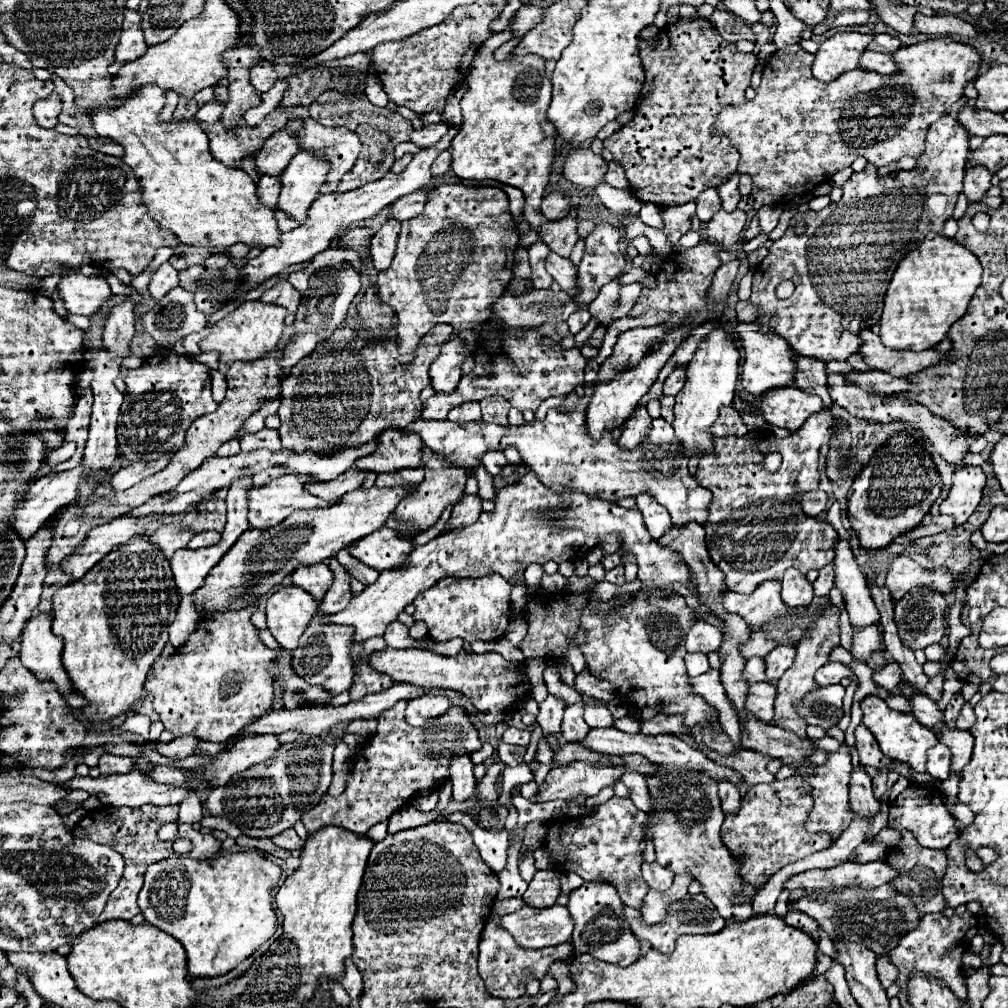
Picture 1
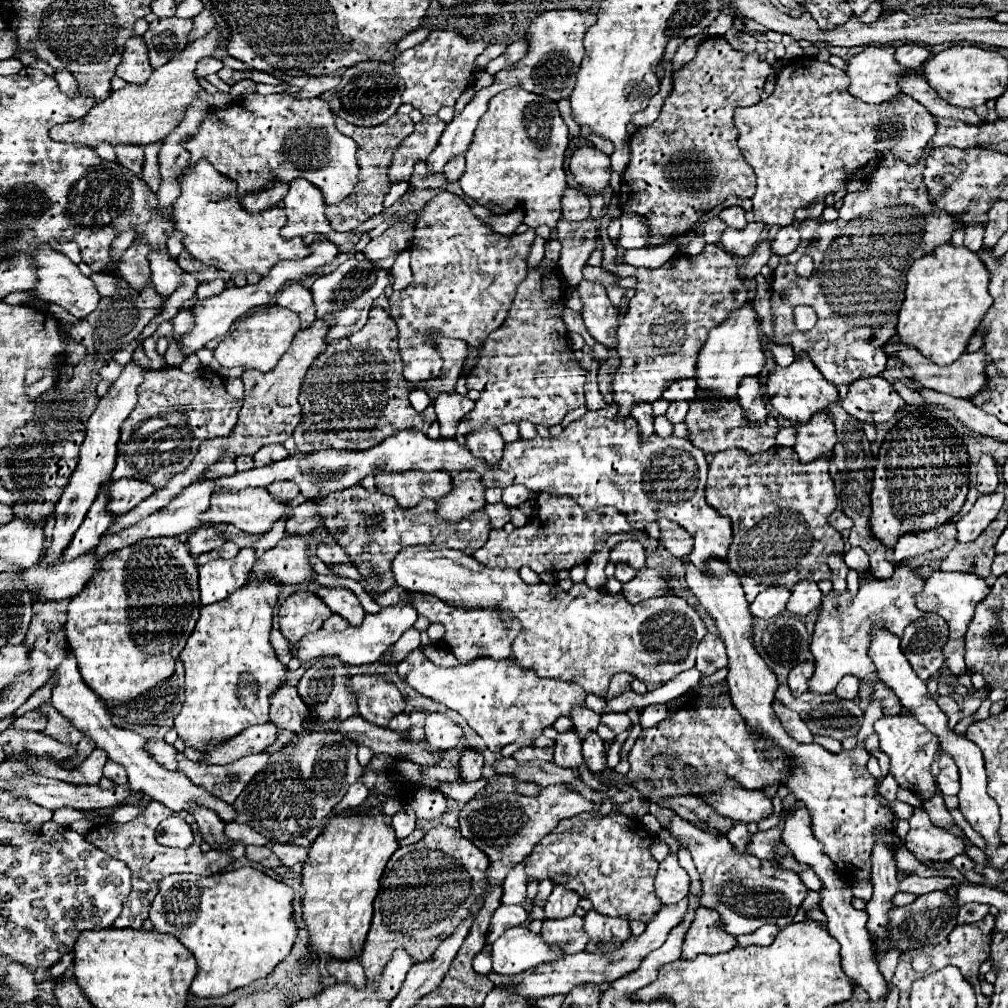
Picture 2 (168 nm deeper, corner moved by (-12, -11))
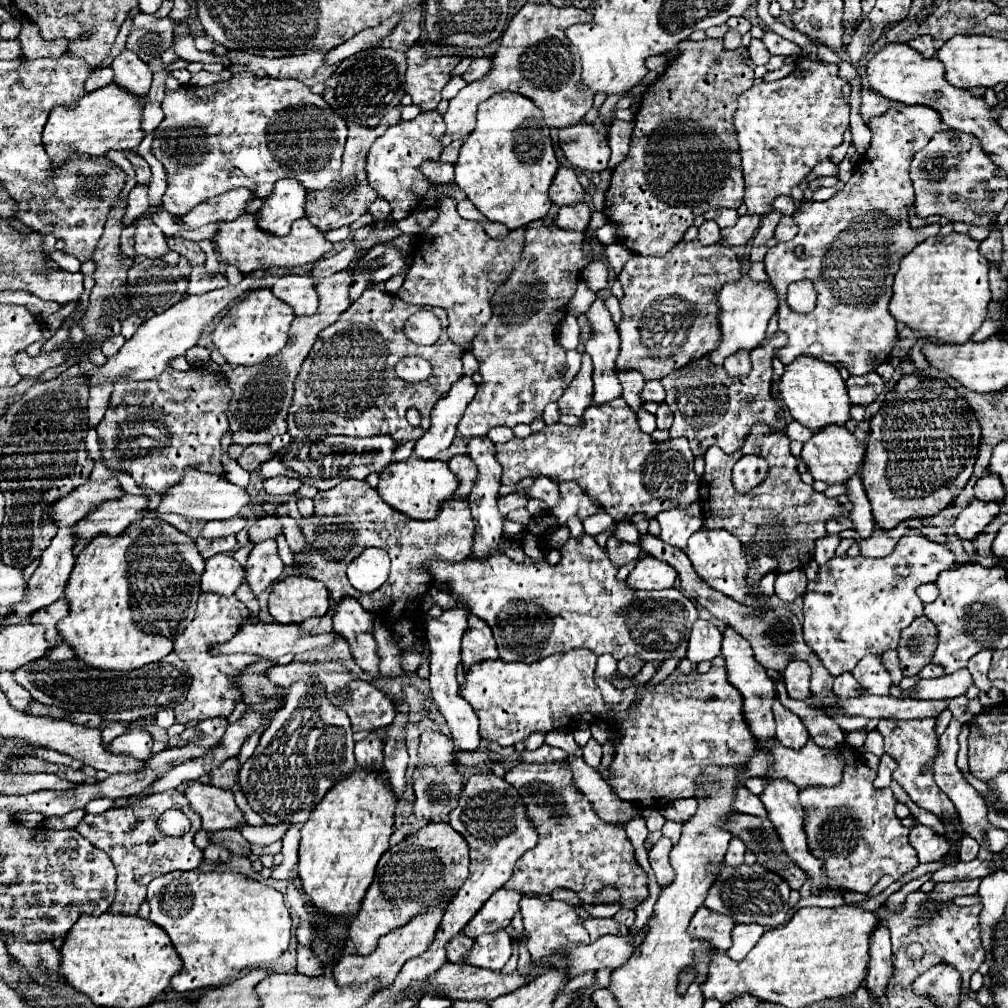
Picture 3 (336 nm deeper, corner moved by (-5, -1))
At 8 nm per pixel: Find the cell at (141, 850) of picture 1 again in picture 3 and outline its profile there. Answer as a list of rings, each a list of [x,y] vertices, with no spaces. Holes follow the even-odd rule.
[[[177,789],[151,795],[149,807],[133,805],[127,809],[109,809],[101,815],[87,813],[83,817],[83,821],[77,825],[77,831],[89,843],[93,843],[97,849],[105,851],[111,857],[111,861],[117,869],[117,895],[115,895],[115,901],[113,901],[109,911],[111,913],[123,913],[123,915],[137,915],[141,903],[145,901],[147,885],[155,877],[167,875],[171,871],[193,871],[193,869],[197,869],[197,865],[203,861],[203,851],[195,847],[193,835],[199,829],[201,829],[201,817],[195,811],[191,811],[187,797],[183,793],[179,793]],[[167,809],[187,811],[187,817],[191,819],[191,831],[187,831],[179,837],[163,835],[157,829],[157,821],[161,817],[161,813]]]

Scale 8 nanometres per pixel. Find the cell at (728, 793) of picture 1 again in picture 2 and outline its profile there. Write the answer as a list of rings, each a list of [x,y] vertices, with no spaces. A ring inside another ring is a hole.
[[[734,821],[732,829],[726,833],[728,841],[734,845],[734,847],[740,847],[740,851],[748,845],[748,839],[750,839],[750,833],[748,833],[748,825],[746,823],[740,823],[740,821]]]

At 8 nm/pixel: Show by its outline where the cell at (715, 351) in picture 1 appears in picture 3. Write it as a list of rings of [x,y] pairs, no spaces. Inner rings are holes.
[[[743,275],[739,281],[725,283],[719,293],[721,345],[717,347],[717,351],[709,353],[709,359],[715,365],[723,365],[725,357],[729,357],[731,353],[735,353],[739,349],[751,351],[753,347],[757,347],[761,343],[761,339],[765,337],[767,323],[769,323],[771,315],[777,311],[777,305],[779,305],[779,297],[769,281],[753,281],[751,277]]]

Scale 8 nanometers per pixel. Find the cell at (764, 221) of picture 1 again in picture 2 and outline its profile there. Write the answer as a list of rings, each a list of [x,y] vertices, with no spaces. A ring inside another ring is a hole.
[[[788,225],[788,227],[780,227],[776,239],[772,241],[772,251],[776,255],[788,255],[792,253],[800,243],[800,233],[794,225]]]

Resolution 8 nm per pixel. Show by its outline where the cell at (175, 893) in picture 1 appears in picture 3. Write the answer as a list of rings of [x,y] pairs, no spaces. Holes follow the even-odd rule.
[[[173,871],[167,875],[161,875],[157,879],[153,879],[147,887],[147,903],[151,907],[151,921],[155,925],[159,925],[161,929],[167,931],[167,935],[173,941],[173,947],[177,949],[177,953],[183,959],[183,969],[172,977],[170,988],[173,991],[193,991],[193,989],[201,989],[201,987],[219,987],[225,981],[233,979],[237,973],[241,973],[245,967],[271,967],[275,963],[275,959],[289,947],[289,939],[291,939],[291,917],[289,917],[289,909],[283,903],[283,895],[259,881],[247,879],[243,875],[235,875],[235,873],[199,873],[199,871]]]

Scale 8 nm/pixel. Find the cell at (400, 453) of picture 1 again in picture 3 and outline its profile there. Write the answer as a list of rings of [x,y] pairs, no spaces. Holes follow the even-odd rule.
[[[409,457],[403,463],[395,463],[395,465],[387,465],[381,471],[381,481],[377,485],[377,491],[381,495],[381,499],[391,505],[393,509],[405,513],[411,519],[417,521],[429,521],[435,519],[441,505],[449,499],[455,497],[455,489],[459,487],[459,479],[451,473],[449,465],[433,459],[433,461],[421,461],[417,457]]]

